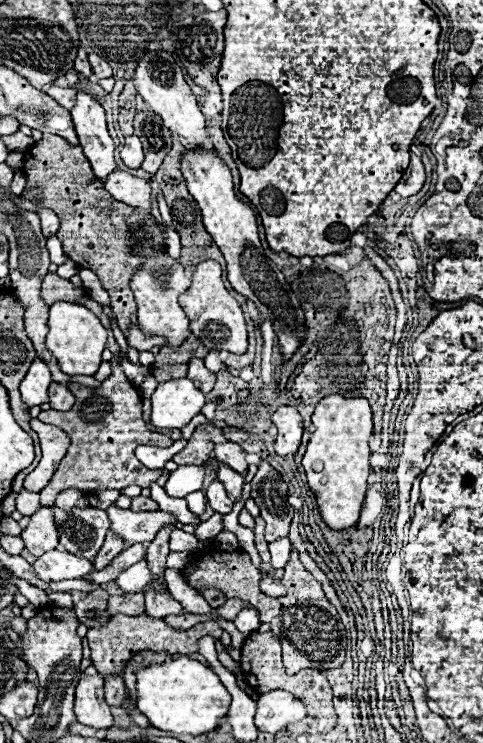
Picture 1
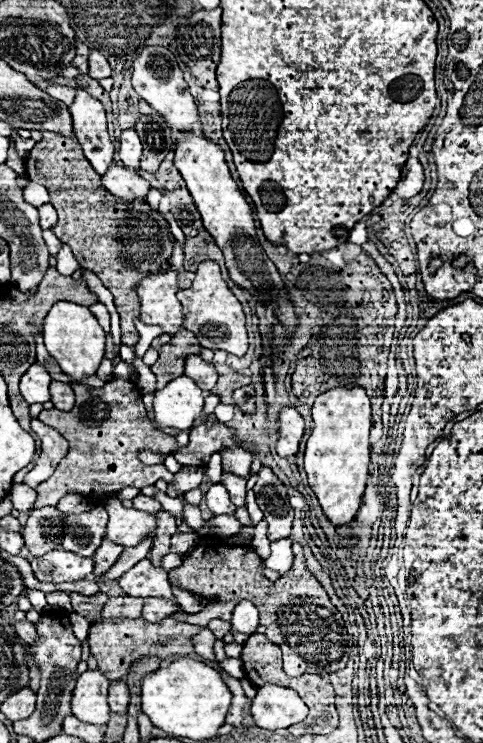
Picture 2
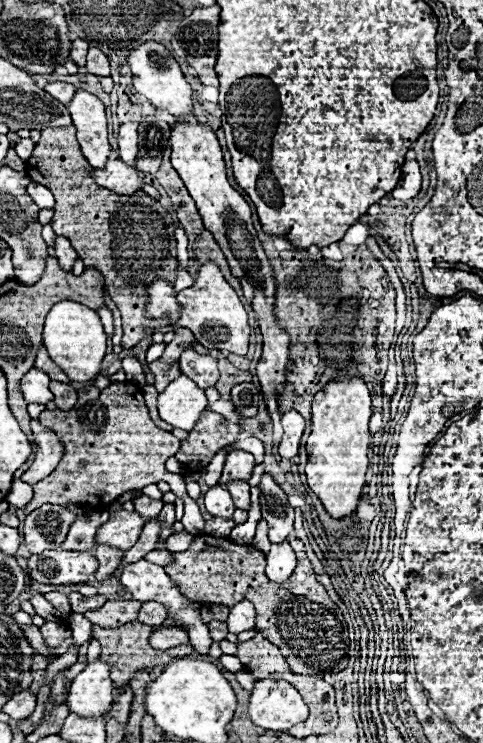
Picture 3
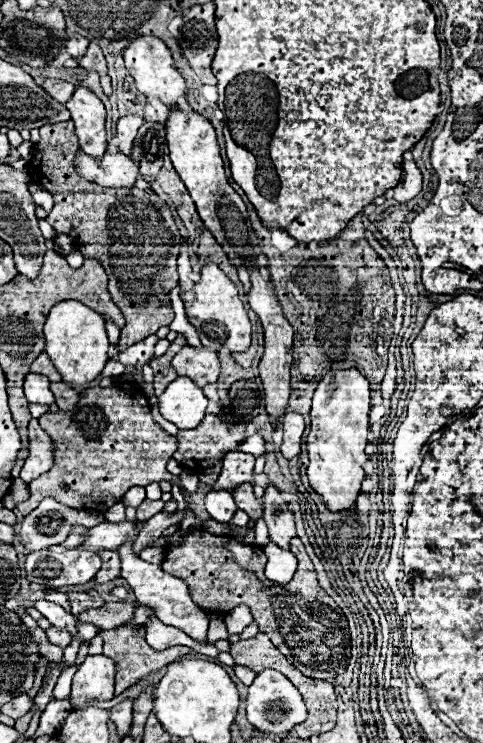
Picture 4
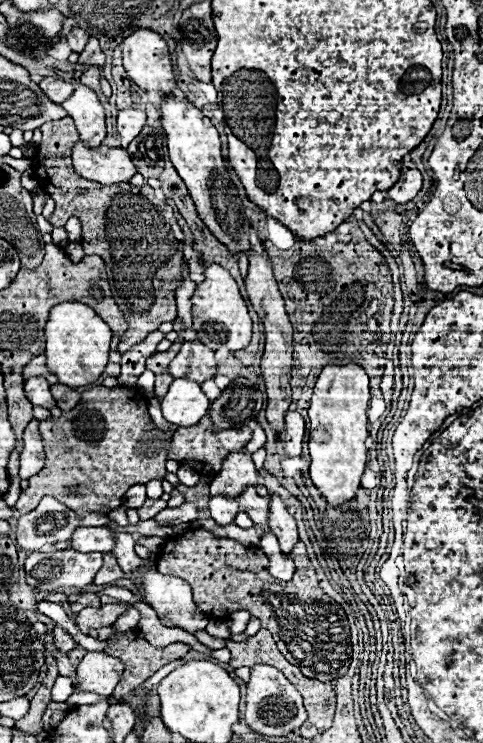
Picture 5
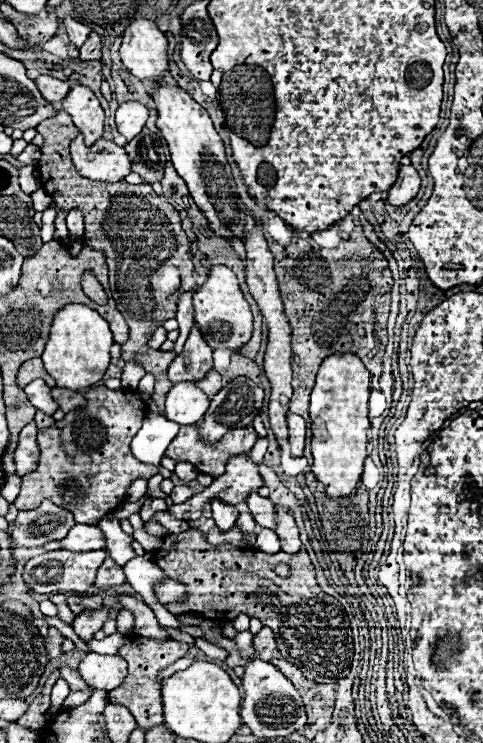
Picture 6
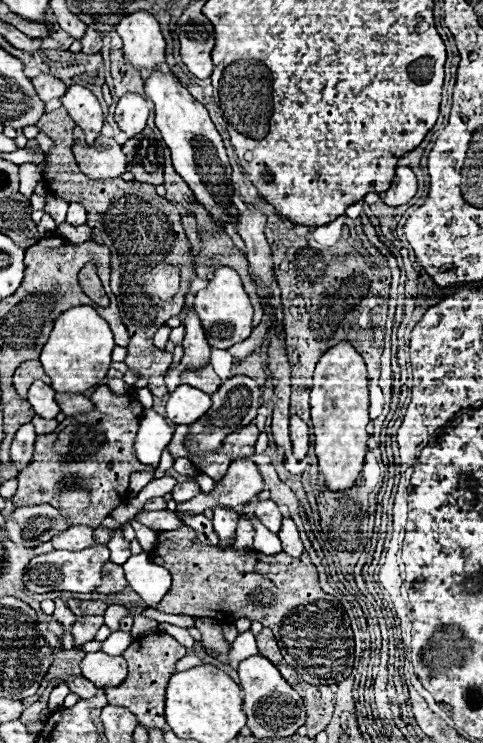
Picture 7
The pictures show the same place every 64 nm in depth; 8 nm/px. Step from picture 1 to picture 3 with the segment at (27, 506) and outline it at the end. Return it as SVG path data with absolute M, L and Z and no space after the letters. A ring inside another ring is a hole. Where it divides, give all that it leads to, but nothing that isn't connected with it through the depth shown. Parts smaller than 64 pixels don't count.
M14 480L12 482L12 488L10 488L10 492L8 492L8 496L6 496L6 500L14 506L14 508L22 508L24 504L28 504L30 500L32 500L32 486L28 486L28 484L24 484L22 480Z

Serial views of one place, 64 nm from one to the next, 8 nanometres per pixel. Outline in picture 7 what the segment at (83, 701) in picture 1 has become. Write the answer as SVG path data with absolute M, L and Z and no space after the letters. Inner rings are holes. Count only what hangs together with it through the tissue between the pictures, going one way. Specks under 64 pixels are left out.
M102 650L86 654L80 668L82 676L96 686L118 686L126 678L126 660L104 654Z

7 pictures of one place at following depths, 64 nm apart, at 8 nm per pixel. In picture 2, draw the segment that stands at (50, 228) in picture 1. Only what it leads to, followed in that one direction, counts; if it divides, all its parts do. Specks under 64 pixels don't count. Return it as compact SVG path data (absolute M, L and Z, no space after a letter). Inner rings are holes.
M45 204L38 208L39 211L39 222L42 224L46 224L46 226L50 226L50 224L54 224L57 222L58 216L57 212L51 204ZM46 208L46 210L44 210Z

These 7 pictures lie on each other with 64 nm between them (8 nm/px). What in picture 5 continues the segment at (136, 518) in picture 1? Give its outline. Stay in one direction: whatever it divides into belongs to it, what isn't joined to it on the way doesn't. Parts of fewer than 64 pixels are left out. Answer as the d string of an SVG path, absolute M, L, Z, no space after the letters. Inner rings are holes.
M78 526L72 532L70 548L74 550L94 550L94 552L110 552L114 546L114 536L104 526Z

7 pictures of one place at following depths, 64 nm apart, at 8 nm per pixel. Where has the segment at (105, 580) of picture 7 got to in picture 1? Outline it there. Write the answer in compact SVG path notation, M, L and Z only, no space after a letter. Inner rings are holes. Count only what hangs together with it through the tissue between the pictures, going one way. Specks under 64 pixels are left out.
M108 532L104 546L100 548L100 552L94 558L94 570L102 570L104 566L108 566L108 562L112 562L112 558L116 558L122 552L122 548L124 548L122 538L116 538L116 534Z

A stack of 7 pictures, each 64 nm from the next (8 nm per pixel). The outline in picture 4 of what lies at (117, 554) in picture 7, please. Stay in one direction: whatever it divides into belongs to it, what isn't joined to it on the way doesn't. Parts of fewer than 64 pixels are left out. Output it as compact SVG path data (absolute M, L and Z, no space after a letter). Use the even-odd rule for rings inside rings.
M132 540L124 542L124 546L118 548L118 554L120 554L120 560L122 560L122 574L120 576L132 586L132 590L136 594L136 600L144 606L154 608L156 616L164 624L184 630L188 636L192 636L198 642L206 642L208 616L206 616L204 610L200 610L200 606L196 606L192 602L192 598L188 594L188 586L180 578L162 572L162 568L158 564L150 564L150 562L144 562L142 558L138 558L132 552Z

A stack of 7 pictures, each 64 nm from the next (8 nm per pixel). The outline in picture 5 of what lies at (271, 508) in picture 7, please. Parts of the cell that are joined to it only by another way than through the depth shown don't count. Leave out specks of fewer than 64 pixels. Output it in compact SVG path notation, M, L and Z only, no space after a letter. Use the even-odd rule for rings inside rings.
M248 488L240 494L238 498L240 506L244 506L244 510L248 512L248 516L254 520L254 524L258 526L268 526L268 514L270 514L270 498L262 498L256 494L256 488Z

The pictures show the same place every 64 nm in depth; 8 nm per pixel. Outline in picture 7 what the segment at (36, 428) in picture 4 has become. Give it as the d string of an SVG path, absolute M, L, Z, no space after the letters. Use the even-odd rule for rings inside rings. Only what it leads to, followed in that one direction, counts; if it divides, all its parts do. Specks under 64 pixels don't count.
M24 424L18 428L12 444L10 444L10 458L12 462L16 462L16 466L22 470L30 460L32 460L32 454L34 454L34 440L36 440L36 434L34 434L34 426L32 424Z

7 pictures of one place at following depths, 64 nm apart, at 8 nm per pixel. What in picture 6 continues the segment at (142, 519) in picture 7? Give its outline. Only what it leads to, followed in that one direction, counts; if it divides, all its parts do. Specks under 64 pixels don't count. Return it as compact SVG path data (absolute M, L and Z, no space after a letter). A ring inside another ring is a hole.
M160 512L160 514L154 514L154 516L152 516L152 520L156 520L158 524L162 524L162 526L164 526L169 533L178 534L190 528L187 521L178 520L168 514L168 512Z

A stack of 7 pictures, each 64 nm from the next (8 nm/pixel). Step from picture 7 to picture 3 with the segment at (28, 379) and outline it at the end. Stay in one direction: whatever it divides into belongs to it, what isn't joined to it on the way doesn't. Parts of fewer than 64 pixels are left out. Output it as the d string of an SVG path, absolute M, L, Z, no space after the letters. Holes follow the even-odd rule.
M40 348L40 354L36 356L34 368L36 368L36 370L44 370L44 372L46 372L52 380L56 380L56 382L70 382L70 380L64 376L64 372L58 370L58 366L48 358L48 354L46 354L44 348Z

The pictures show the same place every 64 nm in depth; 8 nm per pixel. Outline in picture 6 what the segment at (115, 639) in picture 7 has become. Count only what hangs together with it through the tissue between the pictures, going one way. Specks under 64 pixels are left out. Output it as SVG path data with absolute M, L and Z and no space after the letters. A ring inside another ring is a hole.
M116 632L112 636L106 636L104 640L94 640L92 638L92 640L88 640L88 644L90 644L90 650L94 650L94 652L100 652L100 654L118 654L118 650L124 644L124 640L126 640L126 636Z

